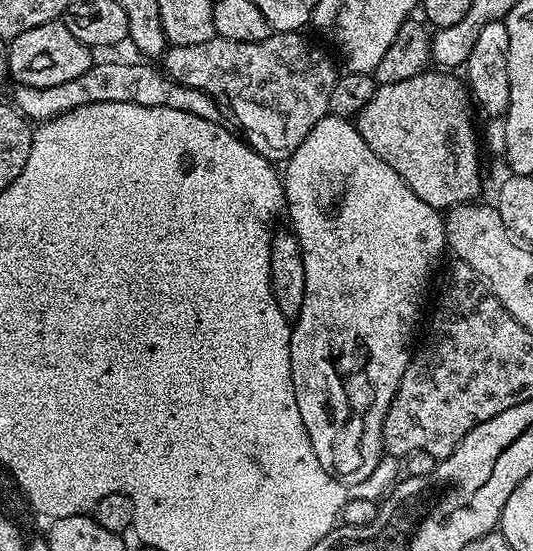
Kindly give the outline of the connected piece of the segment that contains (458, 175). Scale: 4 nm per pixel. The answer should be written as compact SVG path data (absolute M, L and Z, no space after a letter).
M425 71L410 79L402 79L402 83L377 84L370 103L362 107L354 124L362 139L366 139L366 147L370 147L382 163L390 163L390 167L402 175L410 191L414 191L422 203L447 211L479 198L476 196L480 193L480 141L476 138L476 125L472 122L473 106L465 82L452 77L456 75L448 71L432 72Z

